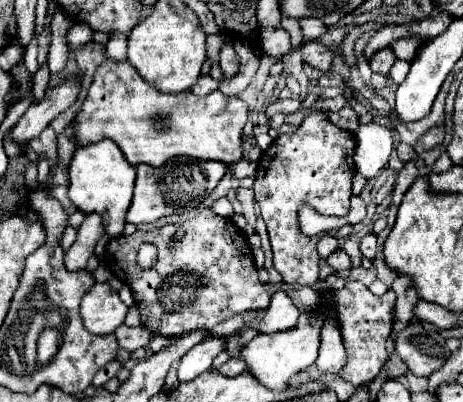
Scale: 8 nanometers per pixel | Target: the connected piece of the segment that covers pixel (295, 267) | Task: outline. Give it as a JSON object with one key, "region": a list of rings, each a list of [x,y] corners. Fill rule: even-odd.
{"region":[[[312,112],[294,130],[274,140],[264,152],[262,166],[256,172],[254,198],[266,222],[274,268],[282,274],[282,282],[292,288],[312,286],[318,288],[318,236],[304,236],[298,228],[298,206],[312,204],[324,216],[348,216],[350,212],[350,184],[354,176],[354,150],[356,140],[350,132],[334,126],[322,112]],[[262,172],[262,174],[260,174]]]}

